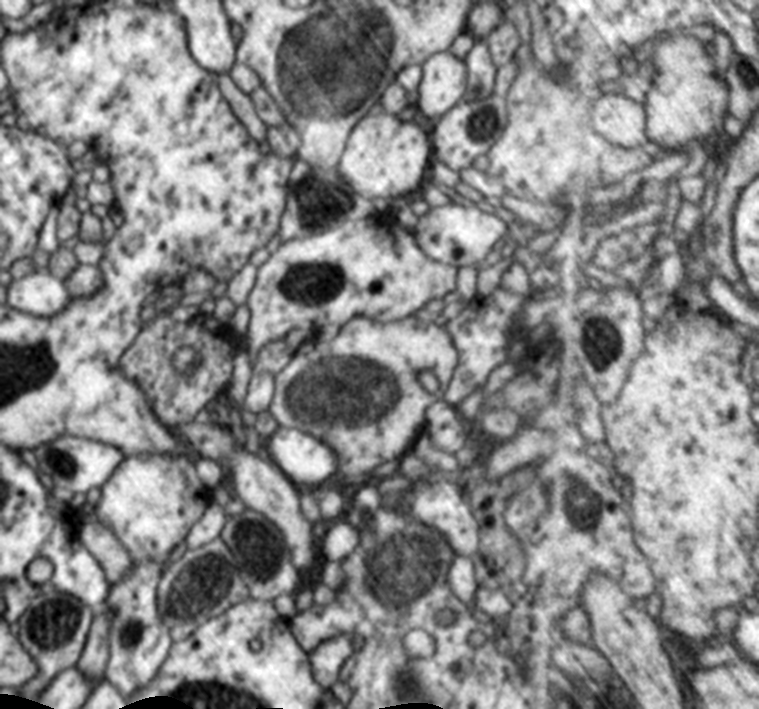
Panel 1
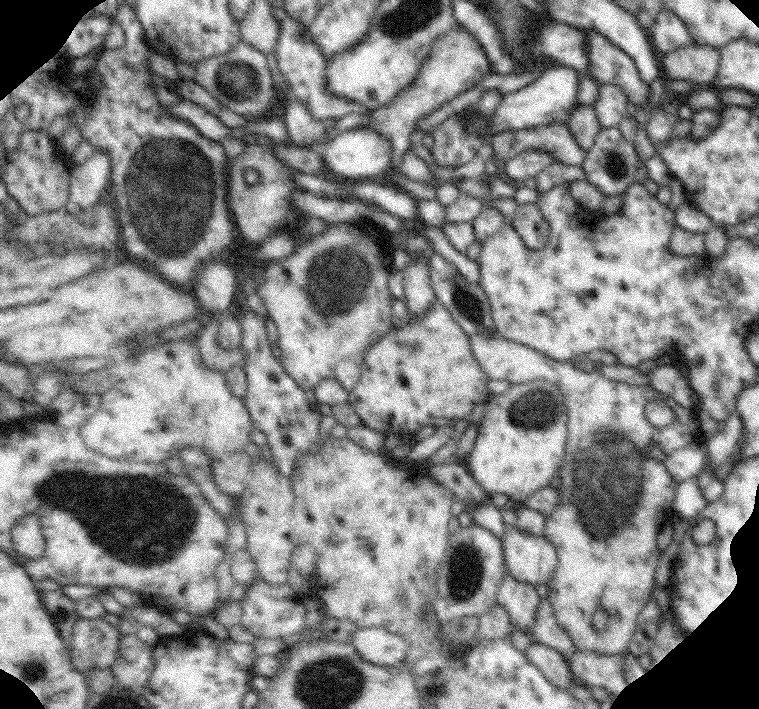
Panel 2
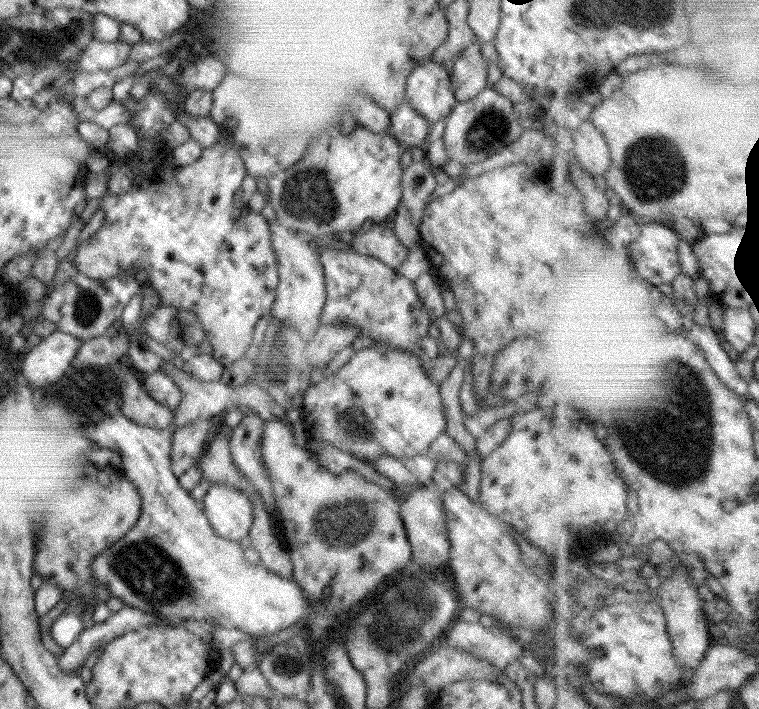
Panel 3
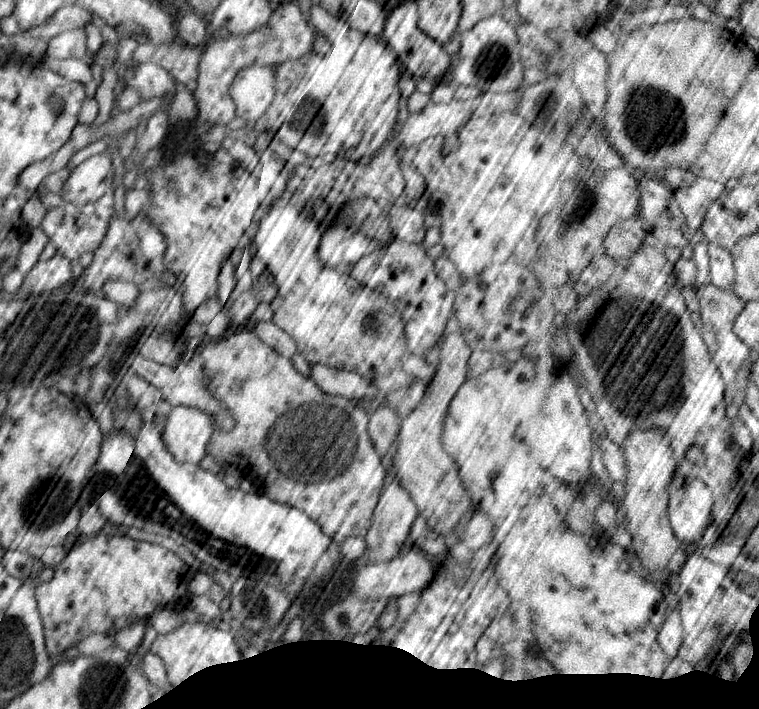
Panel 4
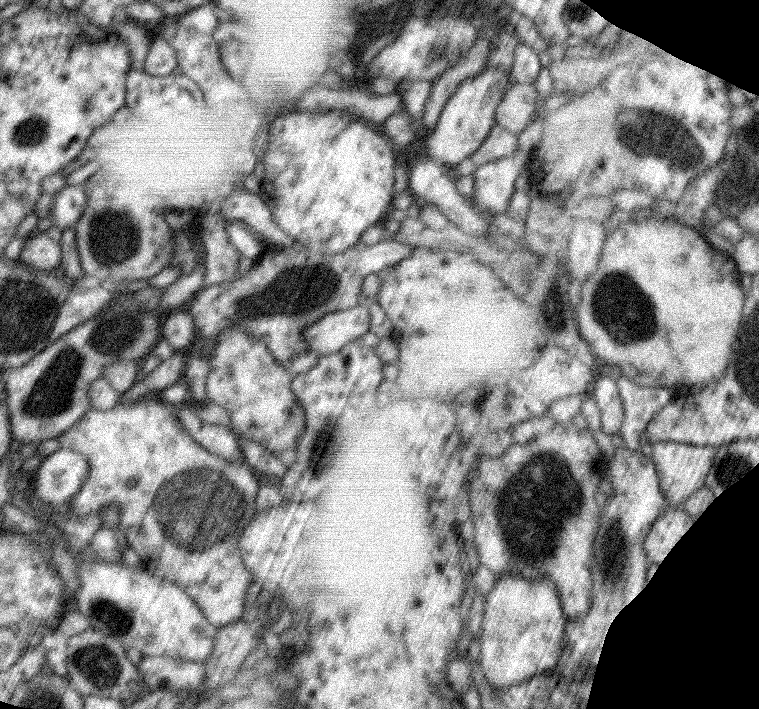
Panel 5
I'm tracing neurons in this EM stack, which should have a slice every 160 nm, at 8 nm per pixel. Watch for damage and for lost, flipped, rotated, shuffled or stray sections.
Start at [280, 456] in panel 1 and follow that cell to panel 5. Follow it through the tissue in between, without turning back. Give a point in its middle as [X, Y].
[60, 476]

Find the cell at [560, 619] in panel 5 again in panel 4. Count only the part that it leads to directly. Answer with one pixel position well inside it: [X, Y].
[653, 466]

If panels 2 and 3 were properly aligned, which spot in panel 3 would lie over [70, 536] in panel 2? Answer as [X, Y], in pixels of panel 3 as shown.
[724, 456]

